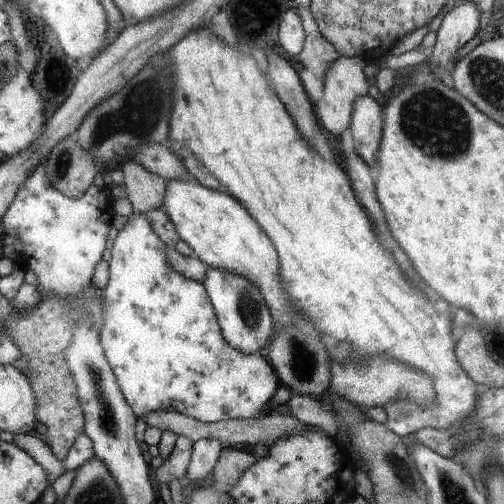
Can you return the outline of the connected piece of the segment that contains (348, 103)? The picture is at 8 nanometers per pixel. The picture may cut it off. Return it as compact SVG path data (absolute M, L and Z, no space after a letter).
M340 55L338 62L328 68L323 82L324 98L313 103L314 113L323 131L326 130L328 133L340 137L345 130L350 128L354 100L362 98L362 96L369 96L370 85L364 75L366 66L368 66L368 61L364 60L364 58L350 58Z

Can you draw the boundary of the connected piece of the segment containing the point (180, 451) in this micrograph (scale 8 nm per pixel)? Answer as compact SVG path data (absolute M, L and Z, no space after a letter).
M179 436L168 458L155 470L152 471L152 480L157 488L161 484L170 486L173 480L180 480L186 473L192 456L193 442Z

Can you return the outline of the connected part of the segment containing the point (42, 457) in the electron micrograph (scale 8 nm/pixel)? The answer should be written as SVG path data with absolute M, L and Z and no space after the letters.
M22 433L13 434L11 440L14 445L27 452L32 460L35 460L44 469L50 485L64 473L63 462L60 462L54 456L44 437L39 436L37 433Z

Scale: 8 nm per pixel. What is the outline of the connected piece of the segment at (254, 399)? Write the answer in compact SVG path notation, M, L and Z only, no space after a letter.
M132 212L112 242L109 280L104 296L104 324L99 339L108 364L120 387L124 400L136 418L148 412L168 410L184 414L205 423L228 419L257 419L264 412L290 415L288 405L268 411L270 400L280 387L275 370L260 354L244 354L232 348L218 324L216 312L206 288L176 272L166 260L166 244L154 234L146 212Z

